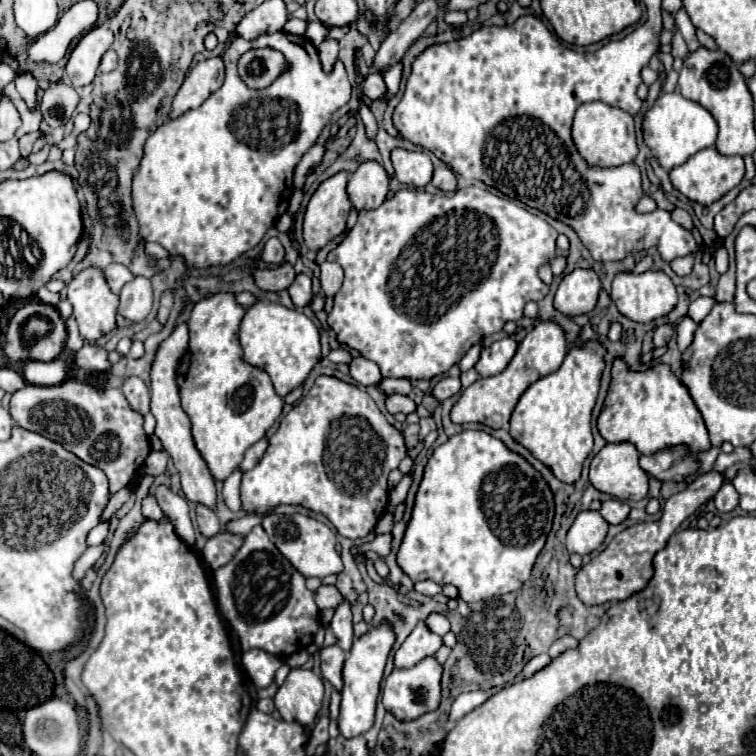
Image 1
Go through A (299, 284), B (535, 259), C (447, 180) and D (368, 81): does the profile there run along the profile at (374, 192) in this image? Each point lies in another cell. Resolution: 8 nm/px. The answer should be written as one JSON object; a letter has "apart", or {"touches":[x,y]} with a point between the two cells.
{"A":"apart","B":{"touches":[376,207]},"C":"apart","D":"apart"}

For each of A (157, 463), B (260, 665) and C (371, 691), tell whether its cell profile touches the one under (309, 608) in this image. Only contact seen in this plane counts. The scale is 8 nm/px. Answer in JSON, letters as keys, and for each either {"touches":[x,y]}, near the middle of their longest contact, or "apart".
{"A":"apart","B":{"touches":[265,651]},"C":"apart"}

